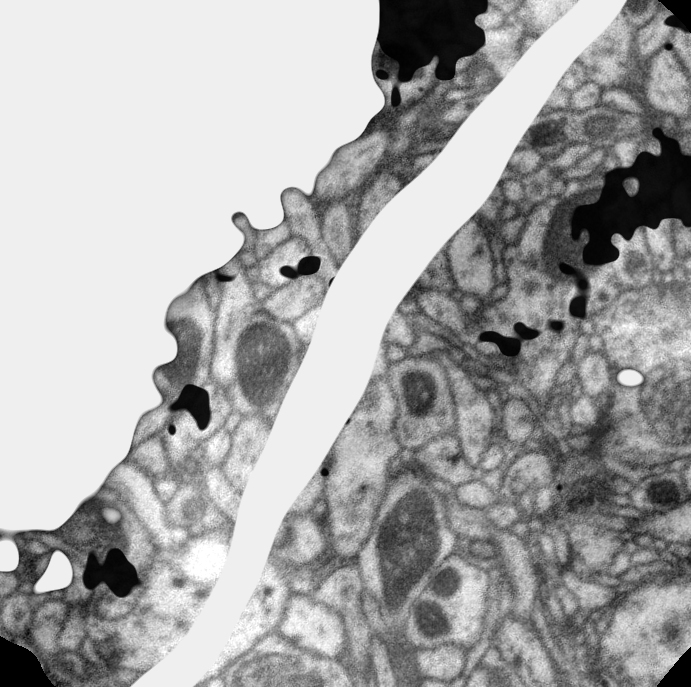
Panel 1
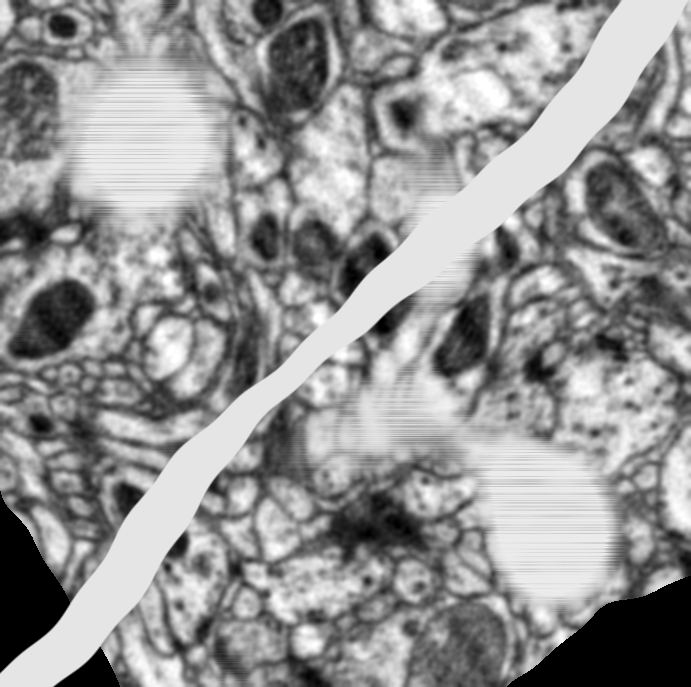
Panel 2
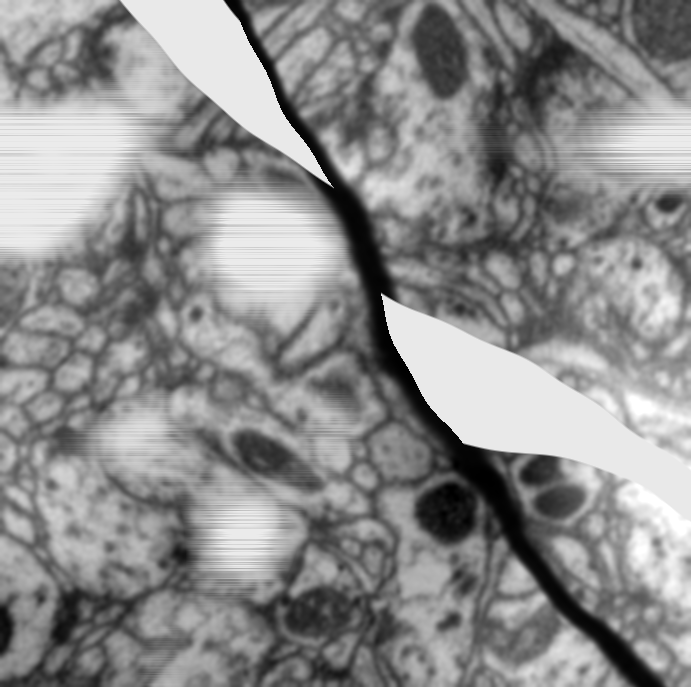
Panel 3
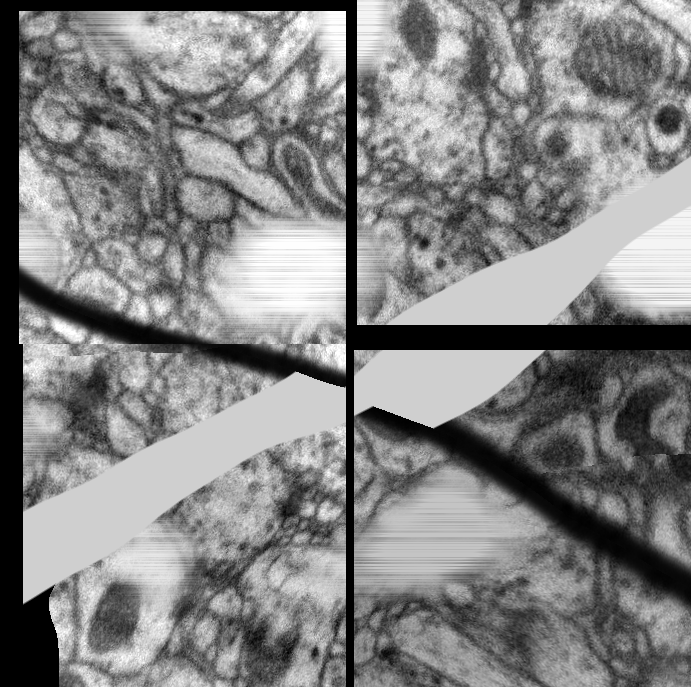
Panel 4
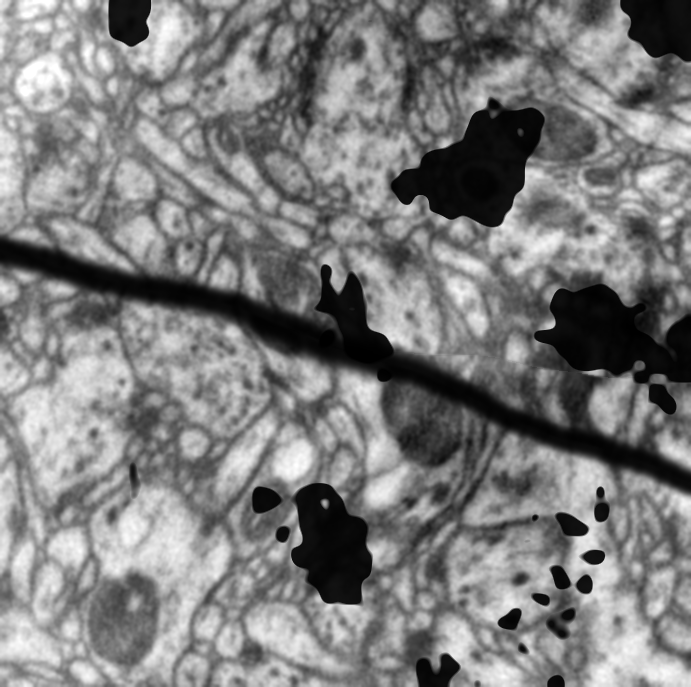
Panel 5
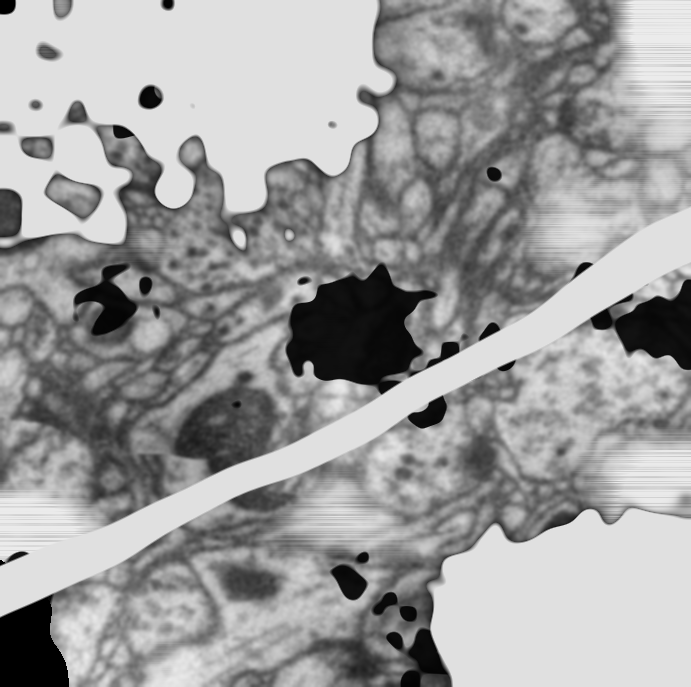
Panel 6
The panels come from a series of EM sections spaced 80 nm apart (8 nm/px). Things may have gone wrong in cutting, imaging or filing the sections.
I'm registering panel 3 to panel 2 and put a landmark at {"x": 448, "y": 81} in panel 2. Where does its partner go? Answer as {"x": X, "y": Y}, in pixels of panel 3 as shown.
{"x": 450, "y": 562}

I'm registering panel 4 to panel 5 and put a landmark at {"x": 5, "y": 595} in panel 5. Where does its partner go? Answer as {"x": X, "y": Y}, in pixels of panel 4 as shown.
{"x": 167, "y": 660}

